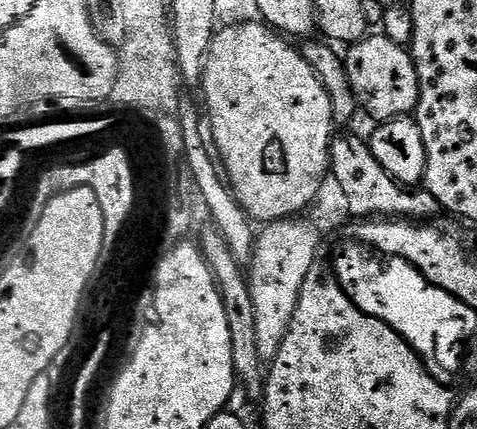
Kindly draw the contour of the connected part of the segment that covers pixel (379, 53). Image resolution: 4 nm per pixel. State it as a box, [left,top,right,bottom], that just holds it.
[343,32,420,123]

